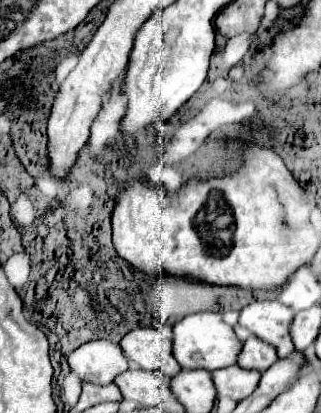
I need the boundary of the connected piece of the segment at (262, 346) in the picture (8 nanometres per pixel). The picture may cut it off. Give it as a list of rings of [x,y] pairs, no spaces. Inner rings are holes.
[[[250,336],[244,342],[244,348],[242,348],[240,358],[238,358],[238,366],[248,368],[248,370],[266,372],[276,360],[278,360],[278,354],[276,354],[276,348],[272,344],[262,342],[256,336]]]

